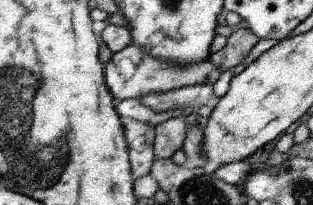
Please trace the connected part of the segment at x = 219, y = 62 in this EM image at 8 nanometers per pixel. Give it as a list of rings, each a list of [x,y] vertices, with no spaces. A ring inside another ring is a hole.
[[[235,29],[227,43],[207,58],[220,72],[242,66],[243,57],[259,40],[248,29]]]

